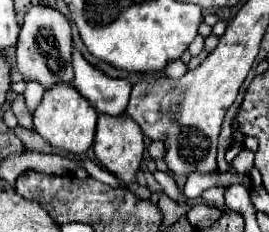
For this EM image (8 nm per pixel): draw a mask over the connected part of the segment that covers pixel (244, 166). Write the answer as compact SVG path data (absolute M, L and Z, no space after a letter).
M243 148L237 156L235 156L235 160L231 162L231 166L237 170L237 172L241 172L241 174L249 174L249 170L253 168L253 150L247 150L247 148Z

